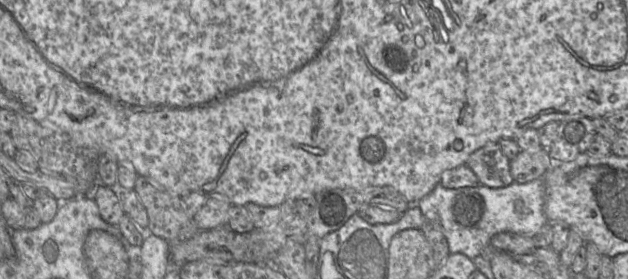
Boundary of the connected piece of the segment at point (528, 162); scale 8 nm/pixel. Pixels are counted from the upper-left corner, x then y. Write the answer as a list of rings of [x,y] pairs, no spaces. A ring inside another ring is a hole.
[[[547,149],[521,151],[510,161],[513,182],[527,183],[543,177],[552,167],[553,161]]]

